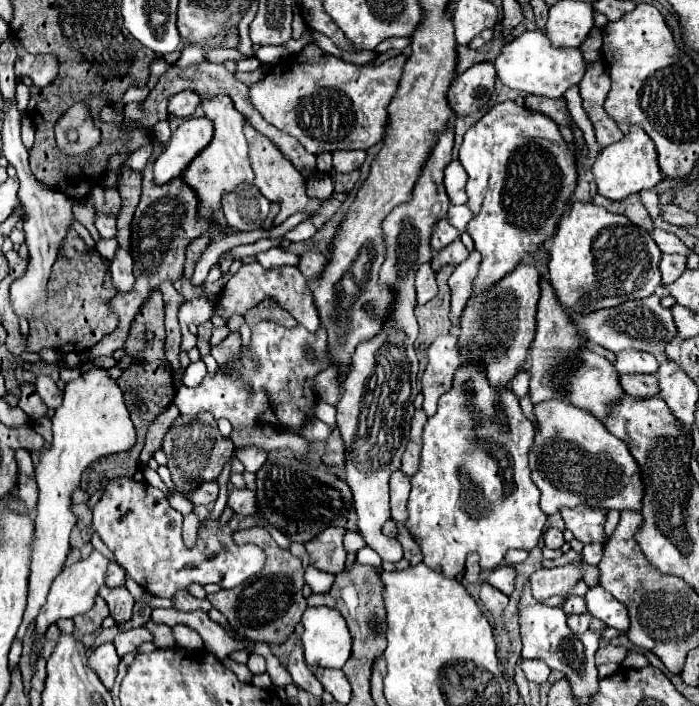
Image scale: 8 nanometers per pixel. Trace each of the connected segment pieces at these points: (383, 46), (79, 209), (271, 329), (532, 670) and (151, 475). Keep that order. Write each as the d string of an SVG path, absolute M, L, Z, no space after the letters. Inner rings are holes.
M387 38L385 42L381 42L377 48L375 48L375 52L377 54L381 54L381 52L385 52L385 50L391 50L391 48L395 48L395 50L405 50L407 46L409 46L409 38Z
M76 200L73 203L72 211L74 218L82 223L92 238L97 241L100 238L100 234L94 226L94 208L92 204L87 200Z
M259 322L253 326L251 354L259 360L259 364L255 364L243 350L241 362L231 366L229 374L207 374L199 388L179 386L173 404L183 416L195 416L201 410L209 410L215 418L227 418L233 428L249 428L255 426L255 422L271 422L299 432L307 418L313 416L317 400L313 378L317 372L329 366L325 328L321 326L311 334L303 326L289 330L271 322ZM307 346L313 350L313 358L307 356Z
M521 660L521 668L523 668L529 682L543 684L549 676L549 666L541 660Z
M146 468L143 470L145 482L153 487L159 488L165 494L170 495L173 494L172 492L161 480L158 473L150 468Z

